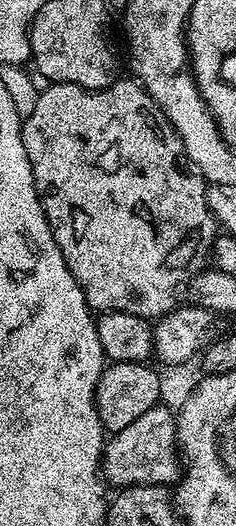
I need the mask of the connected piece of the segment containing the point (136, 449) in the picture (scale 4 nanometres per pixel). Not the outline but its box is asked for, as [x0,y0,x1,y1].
[101,404,180,488]

